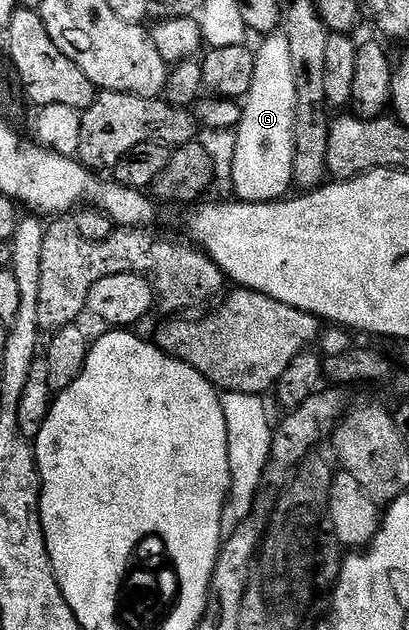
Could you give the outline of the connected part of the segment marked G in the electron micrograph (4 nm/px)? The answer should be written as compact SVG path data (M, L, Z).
M270 33L261 40L262 44L256 47L254 57L254 76L252 77L252 85L249 93L244 97L241 104L242 119L236 128L238 136L234 139L234 160L230 163L230 179L234 182L234 191L239 200L243 203L273 203L285 196L289 187L295 186L294 174L292 173L292 157L294 156L294 118L296 117L296 77L292 77L292 52L288 49L288 41L285 34Z

